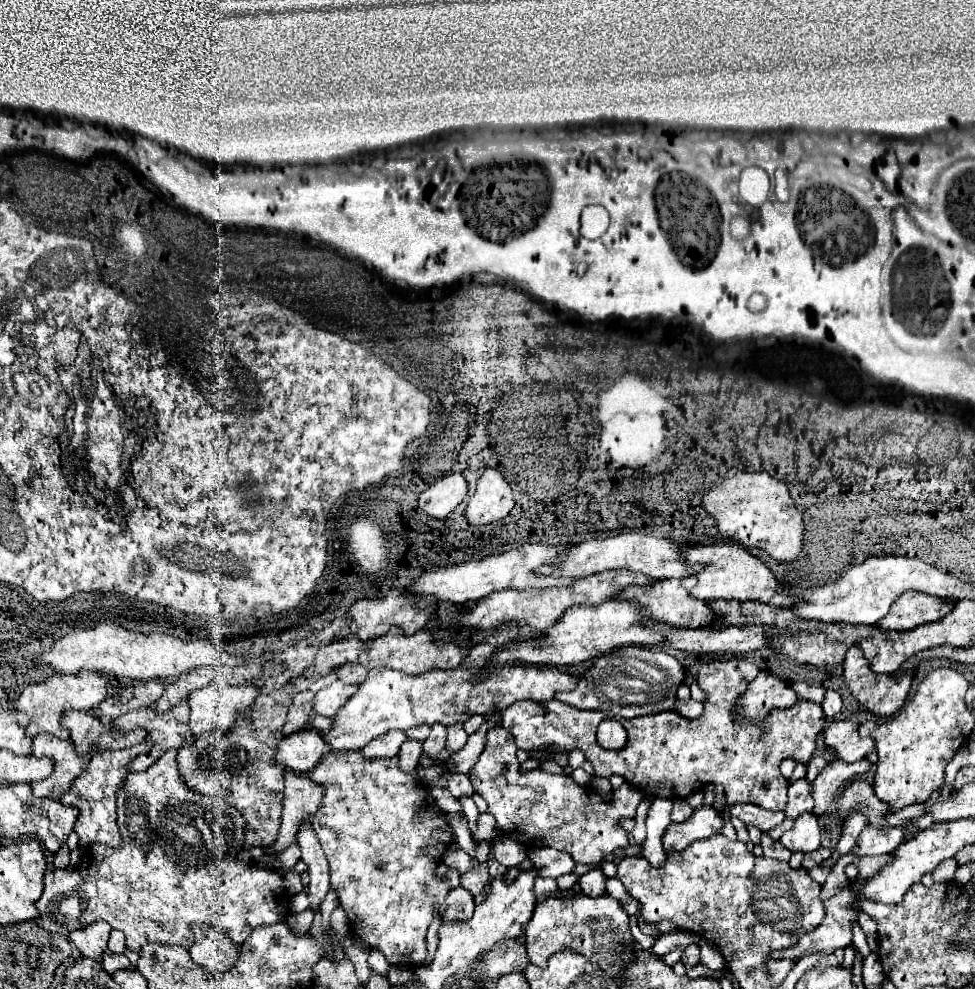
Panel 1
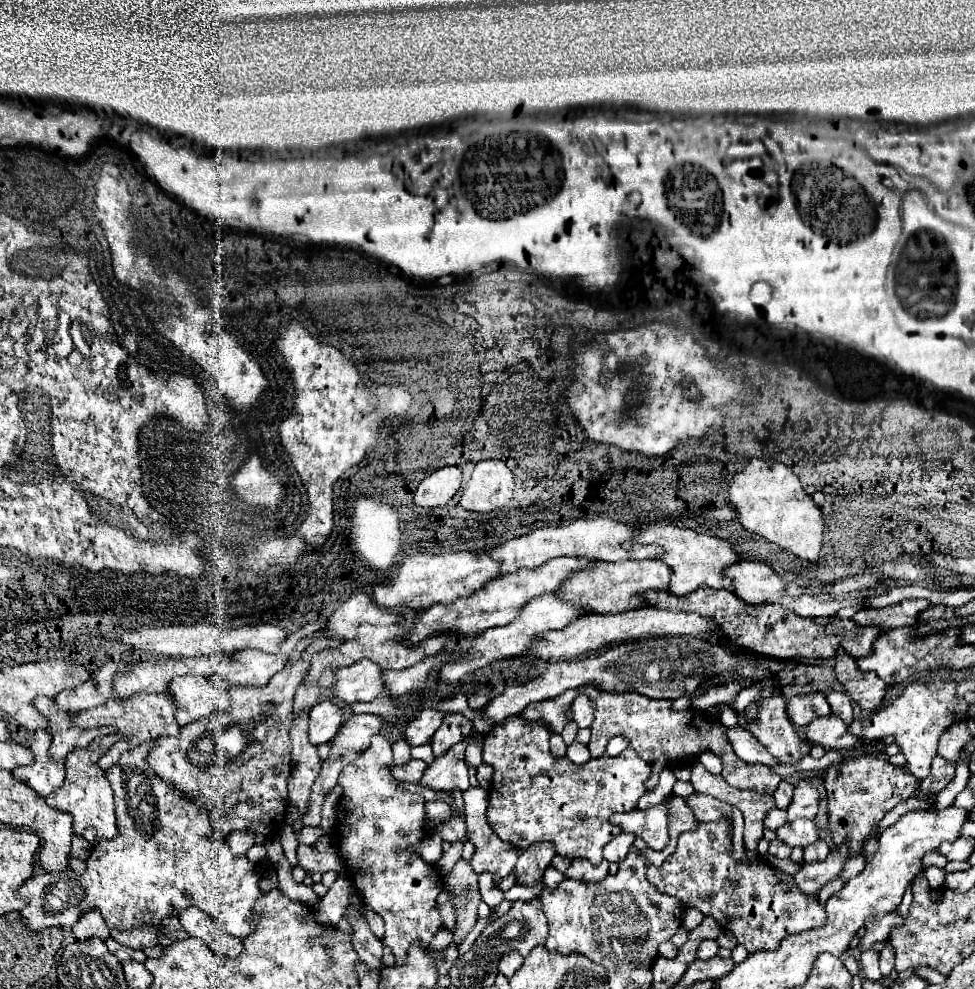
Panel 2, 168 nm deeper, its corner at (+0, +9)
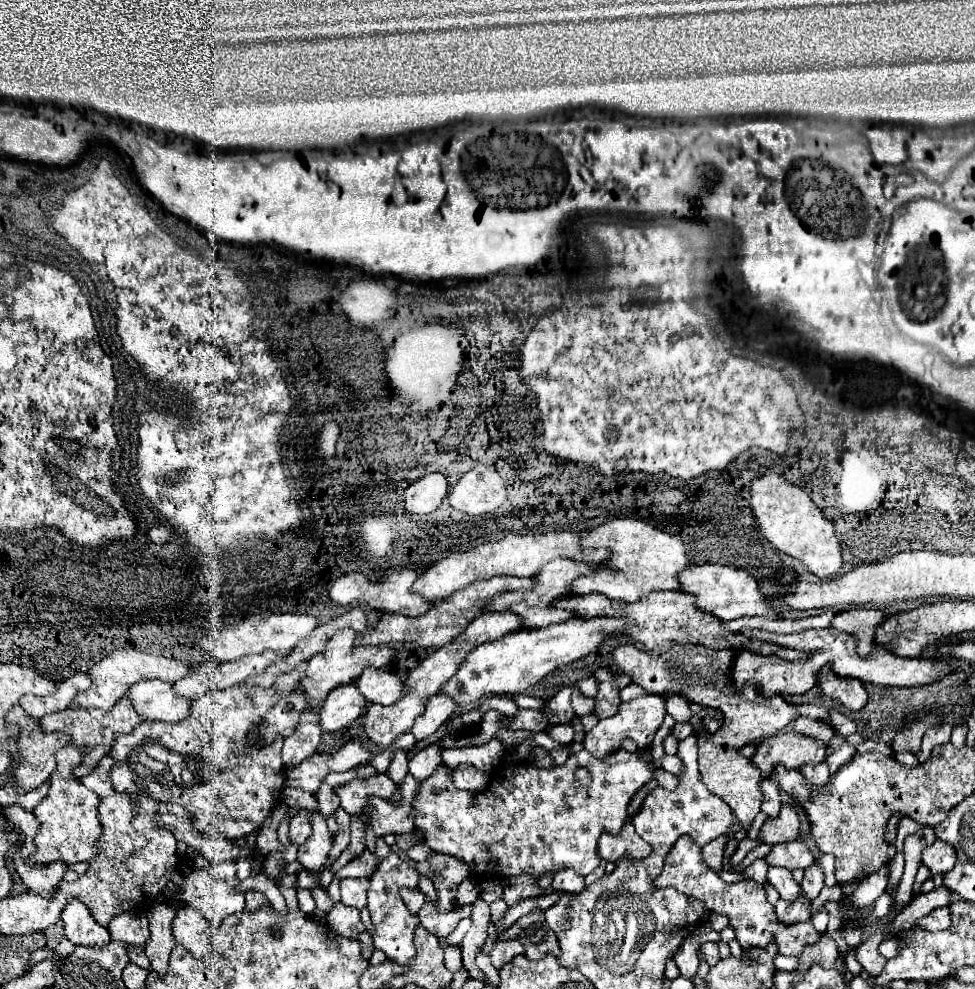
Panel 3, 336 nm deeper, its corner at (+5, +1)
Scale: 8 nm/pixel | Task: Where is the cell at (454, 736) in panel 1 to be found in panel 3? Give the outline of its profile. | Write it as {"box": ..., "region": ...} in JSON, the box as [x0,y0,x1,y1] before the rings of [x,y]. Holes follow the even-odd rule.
{"box":[409,743,441,783],"region":[[[435,743],[435,745],[429,745],[427,749],[421,749],[419,753],[415,753],[415,757],[409,761],[409,773],[421,783],[425,781],[433,771],[435,767],[441,763],[441,745]]]}

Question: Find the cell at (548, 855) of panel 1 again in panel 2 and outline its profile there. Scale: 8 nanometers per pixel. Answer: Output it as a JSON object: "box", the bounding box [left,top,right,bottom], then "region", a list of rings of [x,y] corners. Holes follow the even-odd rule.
{"box":[516,841,554,887],"region":[[[538,841],[530,845],[516,863],[518,883],[534,887],[554,857],[554,845],[550,845],[550,841]]]}

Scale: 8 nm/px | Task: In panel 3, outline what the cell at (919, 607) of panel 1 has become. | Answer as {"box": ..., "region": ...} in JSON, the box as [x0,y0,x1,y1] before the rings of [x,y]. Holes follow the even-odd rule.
{"box":[831,609,885,657],"region":[[[845,609],[831,621],[831,627],[835,627],[841,633],[857,637],[857,653],[861,657],[869,655],[875,647],[873,633],[875,625],[879,625],[885,619],[883,611],[867,611],[867,609]]]}

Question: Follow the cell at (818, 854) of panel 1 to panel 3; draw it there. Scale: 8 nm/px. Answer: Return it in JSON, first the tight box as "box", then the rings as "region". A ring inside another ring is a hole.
{"box":[801,865,823,899],"region":[[[811,865],[805,869],[805,879],[801,883],[801,889],[805,893],[807,899],[815,899],[819,895],[819,891],[823,889],[823,871],[819,865]]]}

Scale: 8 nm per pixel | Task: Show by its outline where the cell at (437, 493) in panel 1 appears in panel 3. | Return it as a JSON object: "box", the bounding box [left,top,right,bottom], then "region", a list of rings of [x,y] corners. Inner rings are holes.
{"box":[405,473,447,513],"region":[[[429,473],[405,489],[405,509],[409,513],[433,513],[447,495],[447,479],[441,473]]]}

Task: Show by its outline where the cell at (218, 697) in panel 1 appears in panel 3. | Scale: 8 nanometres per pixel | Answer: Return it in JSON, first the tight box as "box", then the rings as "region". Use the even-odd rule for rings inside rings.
{"box":[127,681,191,723],"region":[[[137,681],[129,687],[127,699],[143,719],[179,723],[189,715],[191,701],[177,697],[171,683],[163,681]]]}

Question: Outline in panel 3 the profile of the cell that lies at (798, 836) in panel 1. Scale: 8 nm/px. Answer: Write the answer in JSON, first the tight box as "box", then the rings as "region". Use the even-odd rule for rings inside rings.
{"box":[765,841,813,871],"region":[[[791,841],[791,843],[773,845],[769,855],[765,857],[765,863],[785,867],[789,871],[807,869],[813,863],[813,855],[803,841]]]}

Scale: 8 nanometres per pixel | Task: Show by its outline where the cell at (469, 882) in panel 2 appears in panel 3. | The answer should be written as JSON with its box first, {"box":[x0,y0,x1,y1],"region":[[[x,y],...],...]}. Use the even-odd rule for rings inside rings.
{"box":[445,945,461,973],"region":[[[449,945],[445,947],[445,967],[451,971],[451,973],[457,973],[461,969],[461,951],[459,947],[455,945]]]}

